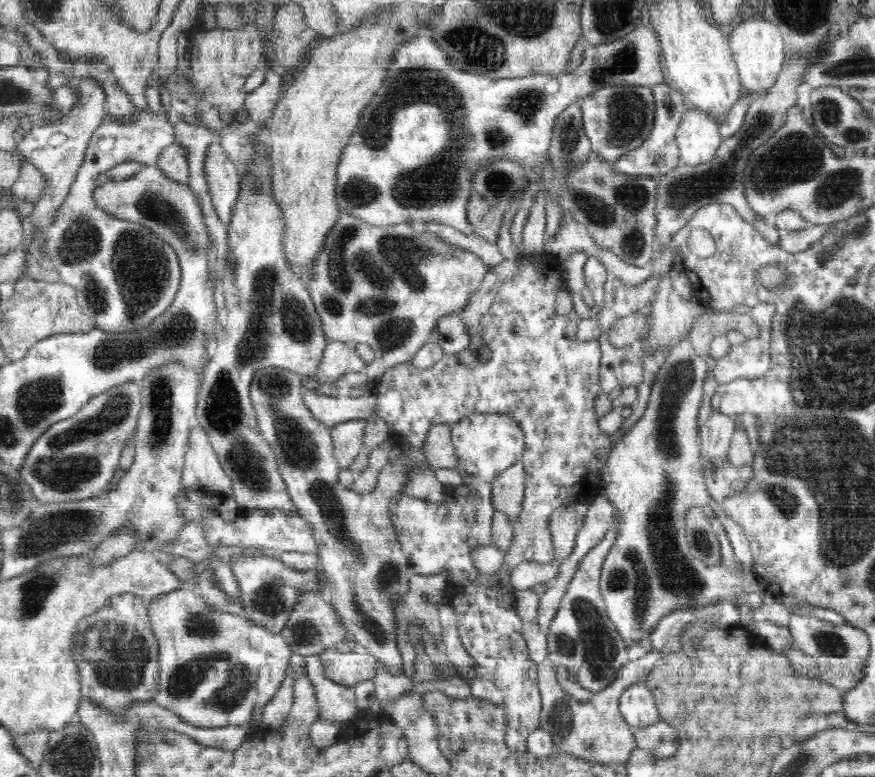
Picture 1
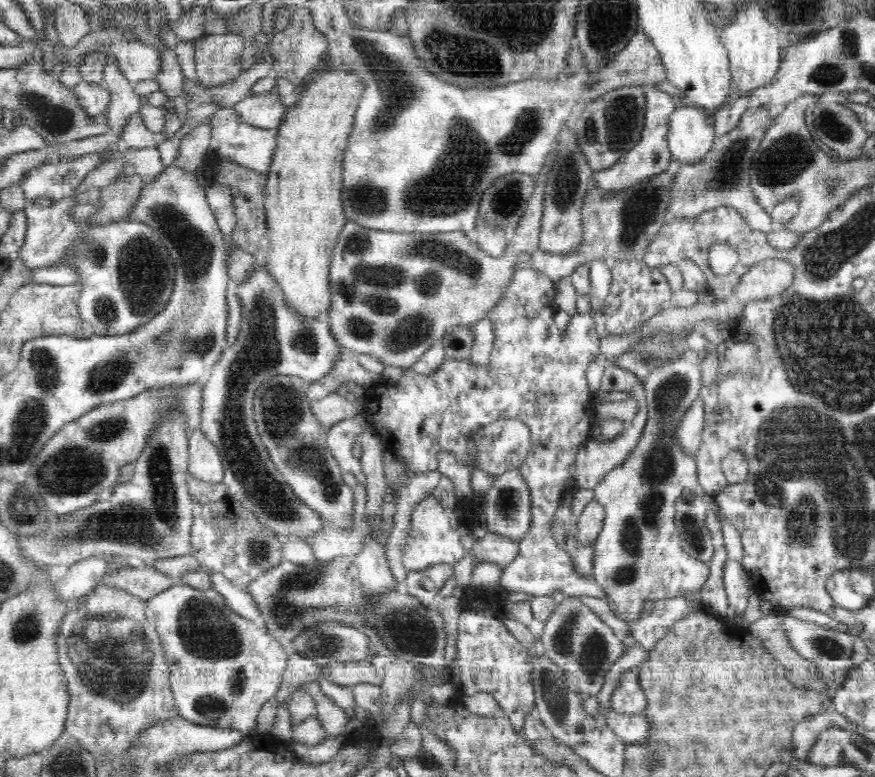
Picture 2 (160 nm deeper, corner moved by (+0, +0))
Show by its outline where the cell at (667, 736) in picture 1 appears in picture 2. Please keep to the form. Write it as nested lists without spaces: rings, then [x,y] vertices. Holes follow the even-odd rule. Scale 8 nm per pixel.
[[[612,708],[605,714],[605,721],[608,729],[612,729],[614,735],[627,745],[647,741],[652,732],[652,726],[642,713],[625,715]]]

